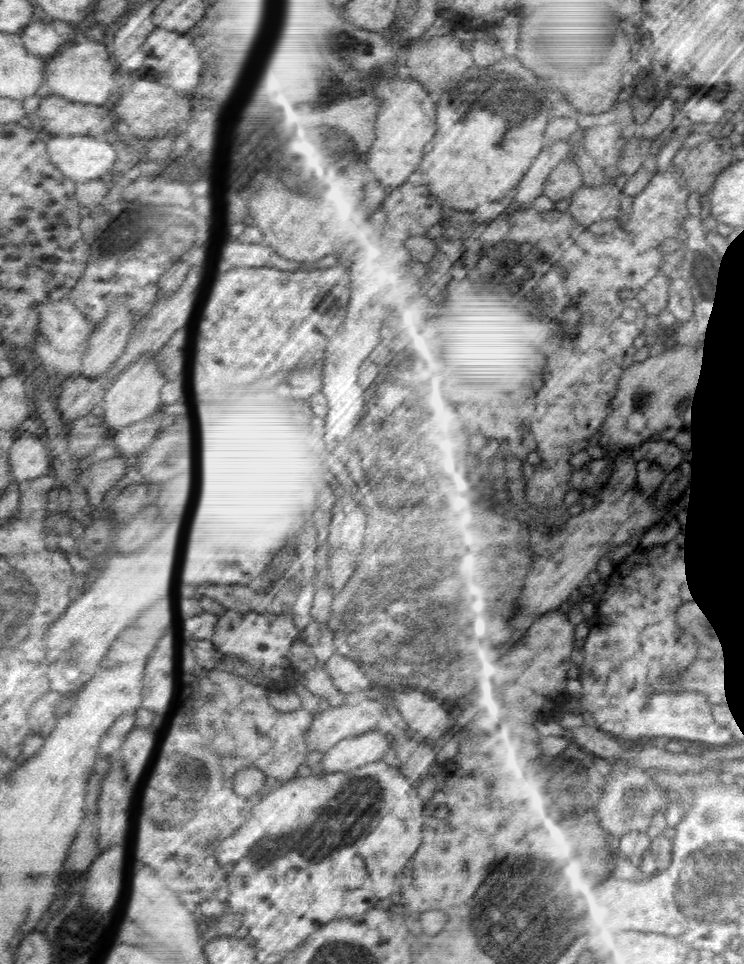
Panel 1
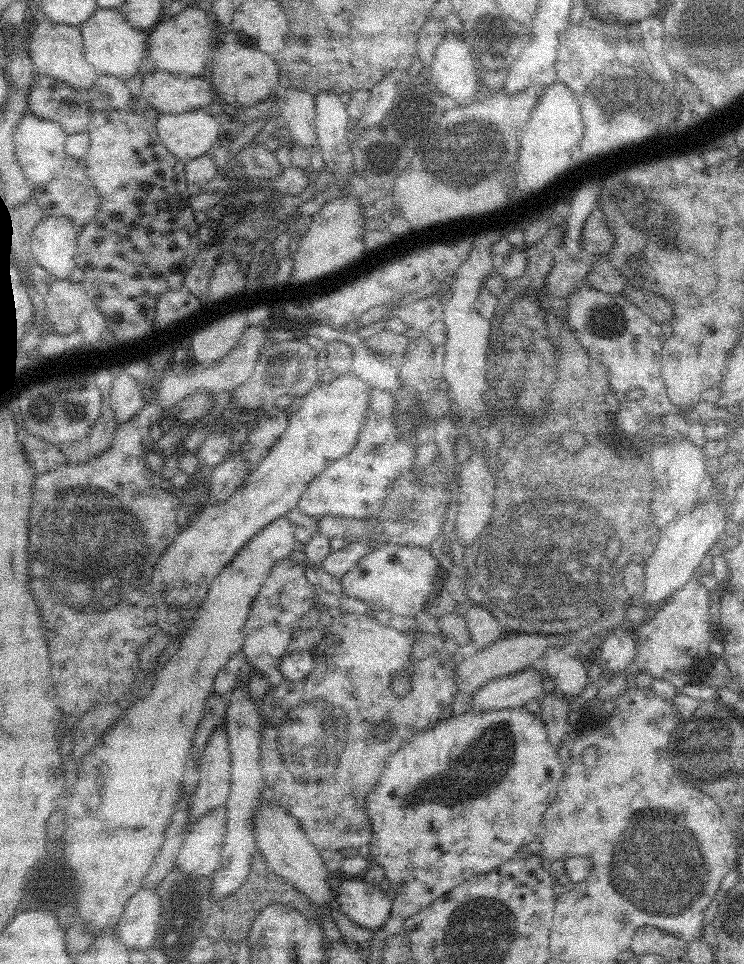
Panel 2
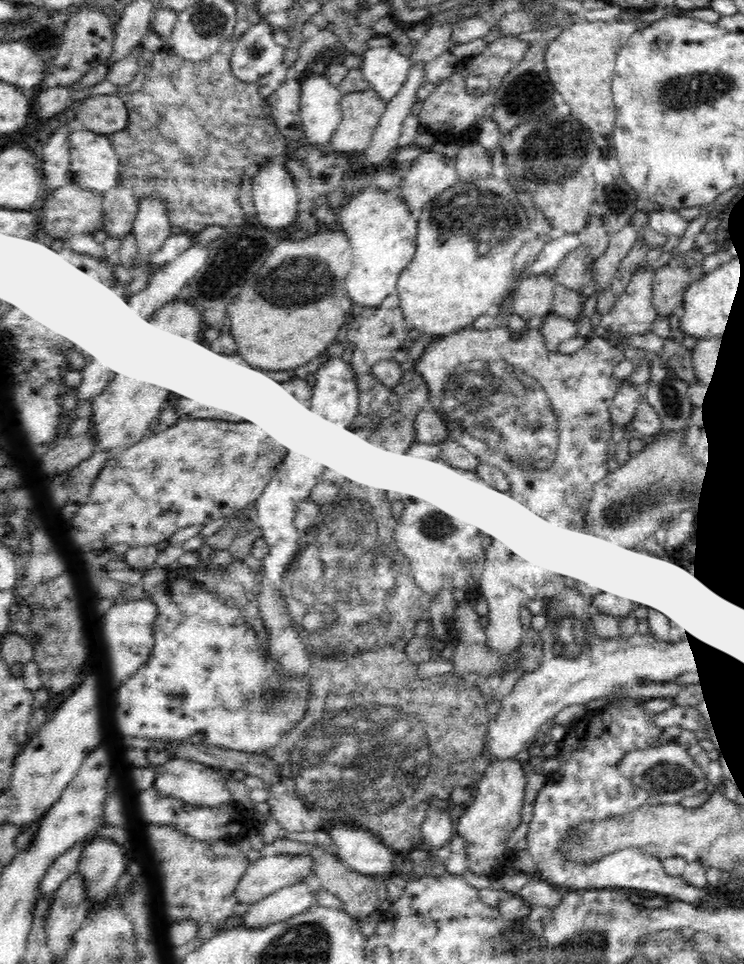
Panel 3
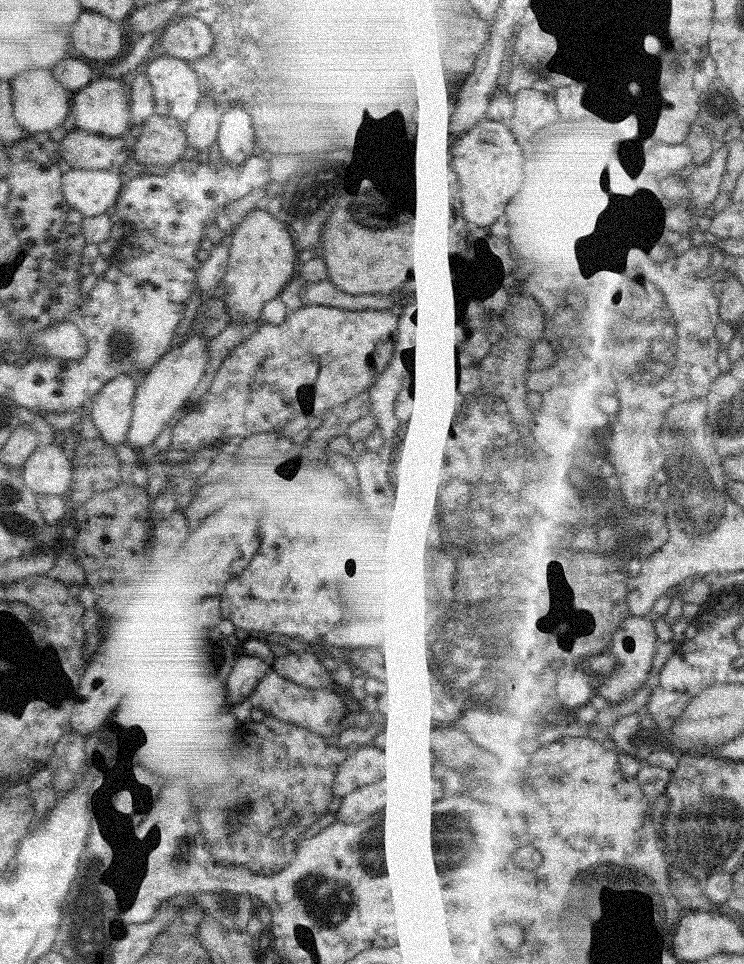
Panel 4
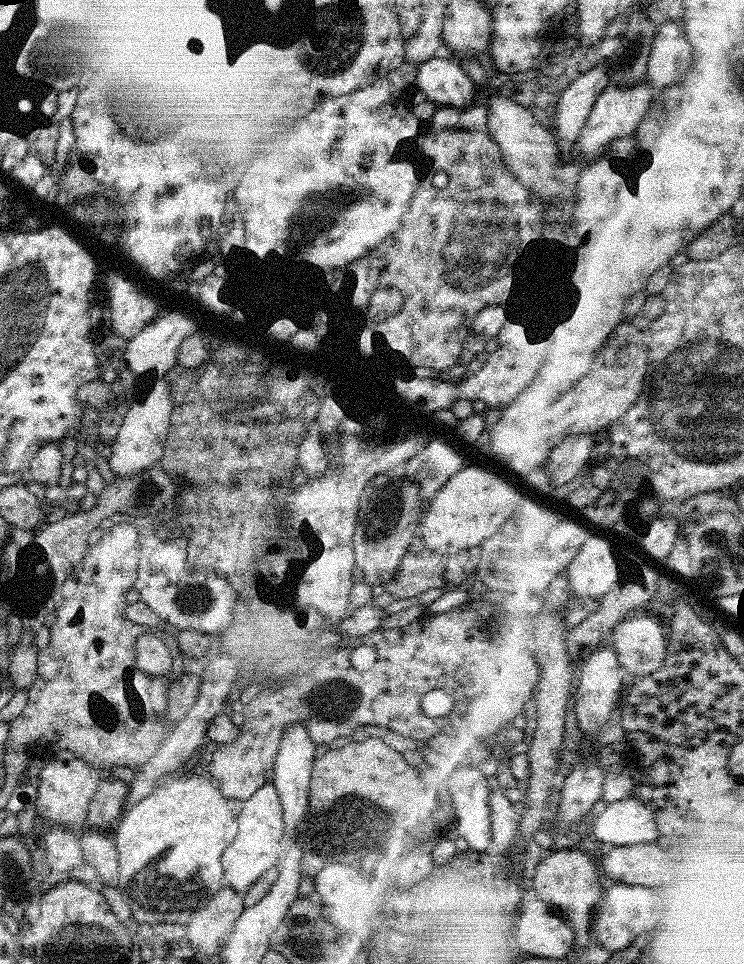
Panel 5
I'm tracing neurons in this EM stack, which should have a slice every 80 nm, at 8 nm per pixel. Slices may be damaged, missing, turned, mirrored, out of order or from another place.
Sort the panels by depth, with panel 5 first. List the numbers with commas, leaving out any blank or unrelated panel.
5, 2, 1, 3, 4

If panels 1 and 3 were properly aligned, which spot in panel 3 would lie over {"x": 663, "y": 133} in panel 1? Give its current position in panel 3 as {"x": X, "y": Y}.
{"x": 632, "y": 252}

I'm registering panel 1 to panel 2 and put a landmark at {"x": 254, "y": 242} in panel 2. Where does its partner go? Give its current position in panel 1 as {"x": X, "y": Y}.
{"x": 151, "y": 264}

